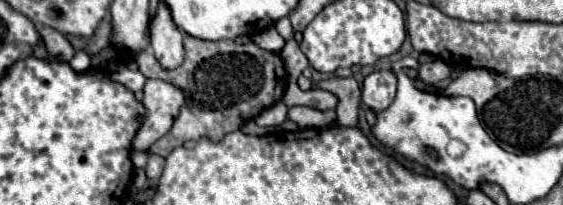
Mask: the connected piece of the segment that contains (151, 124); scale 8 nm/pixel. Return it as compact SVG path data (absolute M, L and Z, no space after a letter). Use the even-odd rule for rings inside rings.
M147 80L143 88L145 114L139 116L139 130L133 138L133 150L149 150L153 142L157 142L163 134L173 126L175 116L183 104L183 92L173 84L161 80Z

